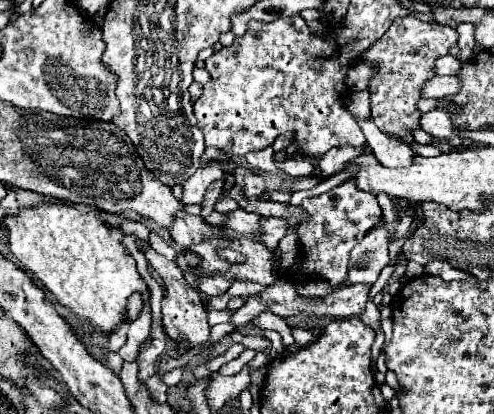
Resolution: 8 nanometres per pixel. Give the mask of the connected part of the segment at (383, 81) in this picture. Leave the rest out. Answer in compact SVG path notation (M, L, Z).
M404 16L394 20L386 36L378 40L366 56L364 62L380 62L380 72L370 80L370 102L372 102L372 120L374 124L392 140L402 144L412 144L414 130L420 130L420 110L418 100L422 100L422 88L428 78L436 76L434 64L440 56L446 56L450 48L458 44L458 32L452 26L428 24L414 16Z

